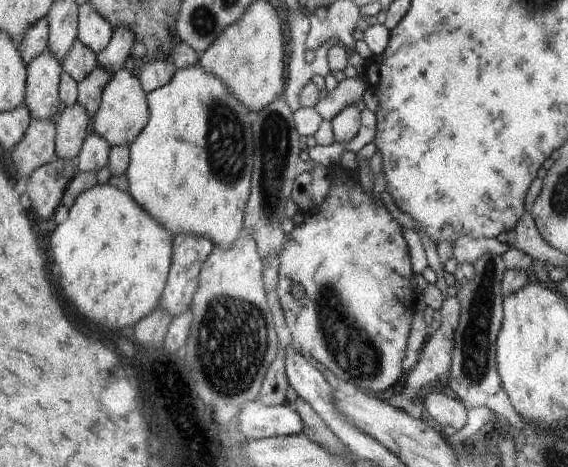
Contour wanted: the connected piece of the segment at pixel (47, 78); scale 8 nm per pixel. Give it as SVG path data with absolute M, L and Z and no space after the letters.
M48 49L26 67L24 103L33 120L53 119L59 111L58 83L62 71L62 66Z

